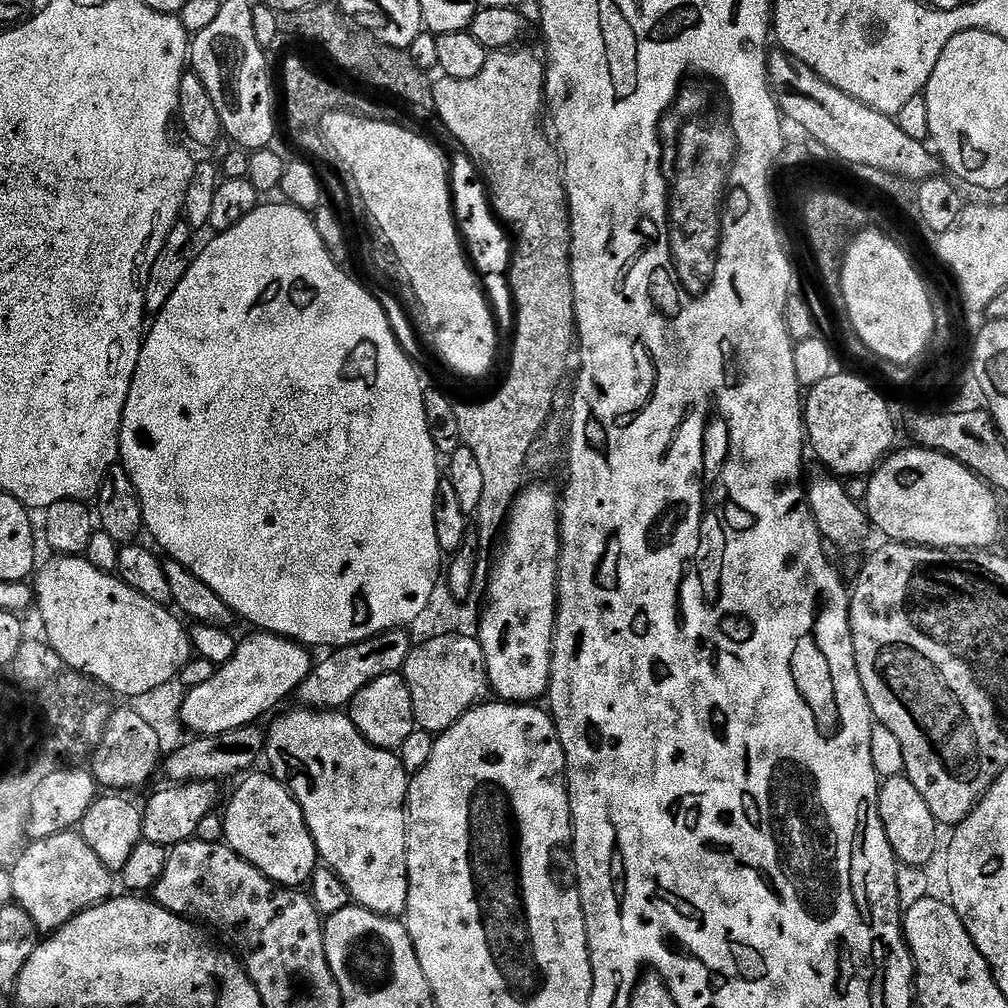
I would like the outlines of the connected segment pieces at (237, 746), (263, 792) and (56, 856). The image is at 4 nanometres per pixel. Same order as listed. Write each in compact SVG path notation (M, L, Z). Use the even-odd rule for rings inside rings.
M247 724L238 730L226 730L226 734L189 739L176 752L167 753L162 764L162 772L169 776L172 784L191 784L194 780L221 782L220 780L226 779L227 776L239 777L255 769L256 759L259 756L261 759L265 752L265 729L256 724Z
M260 770L245 775L240 782L228 809L222 812L223 843L275 884L294 889L307 885L317 870L318 857L316 843L306 826L300 803L275 776L263 776Z
M72 830L29 843L10 871L14 878L14 901L34 918L34 926L41 934L56 932L70 918L109 899L114 892L112 871L86 846L83 836Z

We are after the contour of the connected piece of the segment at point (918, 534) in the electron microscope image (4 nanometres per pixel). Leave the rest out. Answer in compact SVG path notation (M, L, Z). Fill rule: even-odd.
M911 446L905 452L896 450L867 477L868 499L866 511L873 529L876 528L892 542L901 544L922 544L925 548L967 548L988 550L1000 540L1004 528L1004 516L1000 513L997 489L987 480L964 467L962 462L944 452L934 452L930 448Z

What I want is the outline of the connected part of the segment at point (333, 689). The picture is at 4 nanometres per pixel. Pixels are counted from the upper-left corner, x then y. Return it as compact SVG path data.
M404 630L379 632L361 644L351 644L327 653L325 660L317 659L312 665L310 674L301 682L298 689L299 703L313 710L344 710L348 703L374 678L382 678L382 674L400 672L406 658L412 653L414 641Z

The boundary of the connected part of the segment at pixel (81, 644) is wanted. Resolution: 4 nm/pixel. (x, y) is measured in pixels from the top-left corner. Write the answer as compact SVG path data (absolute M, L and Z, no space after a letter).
M57 555L48 565L39 569L34 576L34 604L42 612L42 620L46 628L46 641L55 652L55 655L60 656L63 663L71 671L80 672L82 675L89 676L103 684L109 693L114 694L114 692L117 692L118 695L126 696L126 698L145 694L146 691L152 690L156 686L162 686L163 683L170 683L172 680L177 679L180 675L180 669L186 667L188 661L193 659L194 651L189 629L180 625L181 617L175 611L169 610L163 604L150 602L150 598L142 598L142 594L138 594L138 590L126 586L126 582L120 579L119 575L112 572L104 572L102 569L92 565L84 556Z

